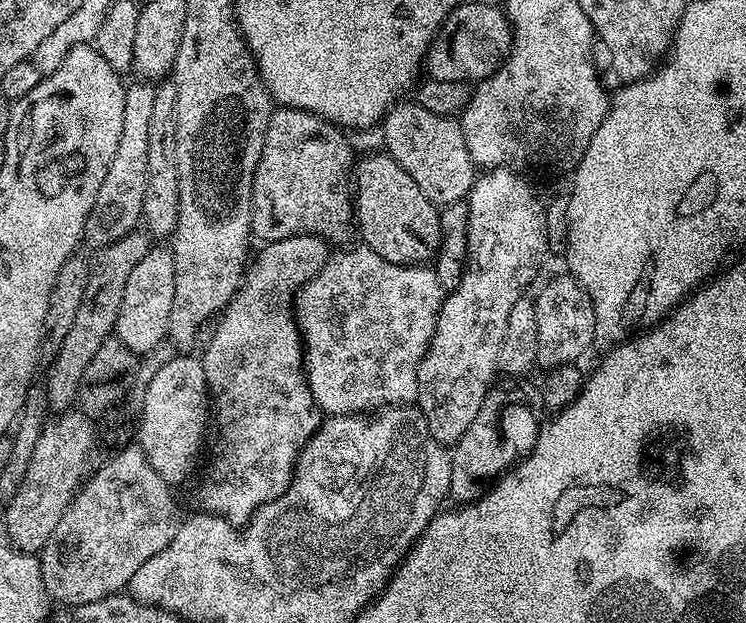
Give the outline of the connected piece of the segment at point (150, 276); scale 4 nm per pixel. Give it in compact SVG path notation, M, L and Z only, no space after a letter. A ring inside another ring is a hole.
M153 246L130 270L130 279L126 281L126 290L122 294L122 306L118 310L115 339L121 340L137 354L149 354L157 351L160 343L165 343L170 322L170 310L174 306L174 258L167 247Z

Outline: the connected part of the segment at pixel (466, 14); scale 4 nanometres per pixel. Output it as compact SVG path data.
M462 2L444 20L444 25L436 32L432 39L432 45L428 47L426 57L426 72L429 77L438 82L450 82L451 80L467 80L479 82L487 76L492 76L504 65L509 50L512 49L512 25L508 23L505 9L500 6L486 6L482 2L468 4Z

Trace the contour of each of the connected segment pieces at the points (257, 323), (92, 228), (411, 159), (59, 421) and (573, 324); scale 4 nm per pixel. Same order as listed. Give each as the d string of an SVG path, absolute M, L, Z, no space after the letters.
M291 236L281 240L269 240L261 248L264 249L257 254L256 261L254 261L255 256L251 261L250 267L243 277L240 289L236 291L235 298L219 314L218 322L220 322L220 325L213 330L212 337L209 338L208 345L204 348L204 356L202 355L204 377L208 383L208 395L210 397L210 412L214 417L214 428L216 424L216 445L213 446L212 457L209 458L208 465L204 468L204 477L201 478L200 485L196 488L196 500L204 507L201 509L205 513L221 516L223 520L228 520L231 524L237 526L247 524L256 515L261 504L276 500L292 485L292 478L296 470L296 462L300 455L301 447L320 429L322 423L320 407L316 404L314 394L310 394L310 386L305 376L304 341L300 335L300 328L296 324L294 297L303 284L310 282L310 278L314 278L314 274L318 274L318 270L322 270L322 266L327 262L330 255L329 241L323 240L320 236Z
M148 82L129 83L124 90L122 106L122 134L118 134L118 150L114 150L114 162L102 178L98 198L86 218L83 239L95 246L118 242L126 234L135 231L142 220L142 198L146 198L146 154L150 139L150 117L154 106L155 87Z
M404 103L393 104L382 121L387 155L392 156L394 162L398 162L398 166L410 174L410 178L414 178L414 186L418 186L418 190L422 190L422 194L426 194L426 198L430 198L433 204L443 206L464 200L477 178L478 165L470 158L470 150L466 150L466 138L462 138L459 123L451 116L430 114L430 110L422 110L418 103Z
M61 411L45 423L38 446L34 446L34 458L30 458L30 466L26 466L26 474L22 474L22 482L14 498L7 501L5 508L8 509L4 512L7 539L11 547L21 552L39 553L50 534L54 534L54 526L62 522L62 514L85 479L84 467L88 464L88 451L96 432L87 420L89 417L83 411L76 411Z
M571 274L556 276L544 284L544 289L534 296L537 324L538 350L536 364L551 370L562 364L572 364L596 340L596 319L592 299Z

